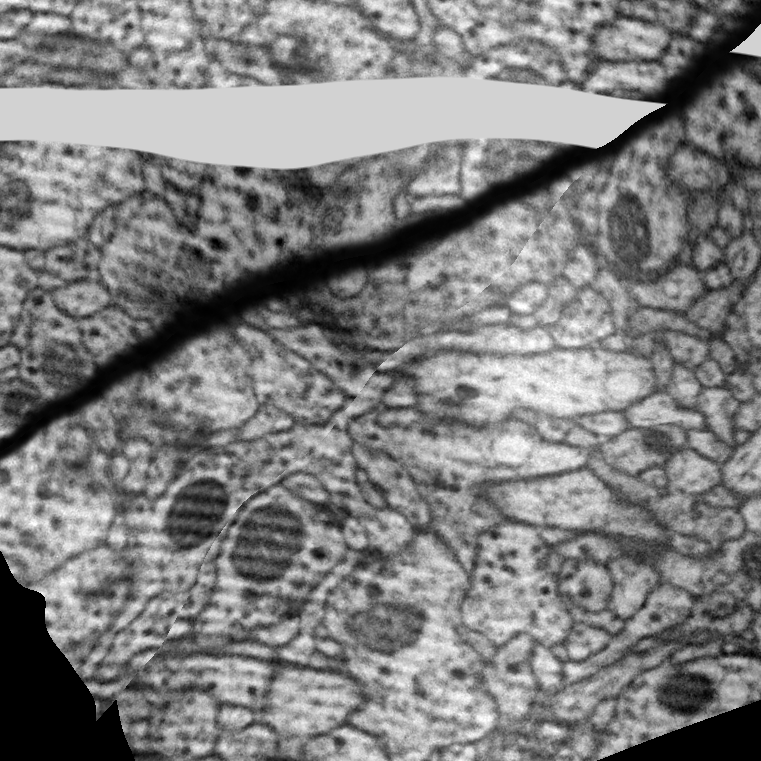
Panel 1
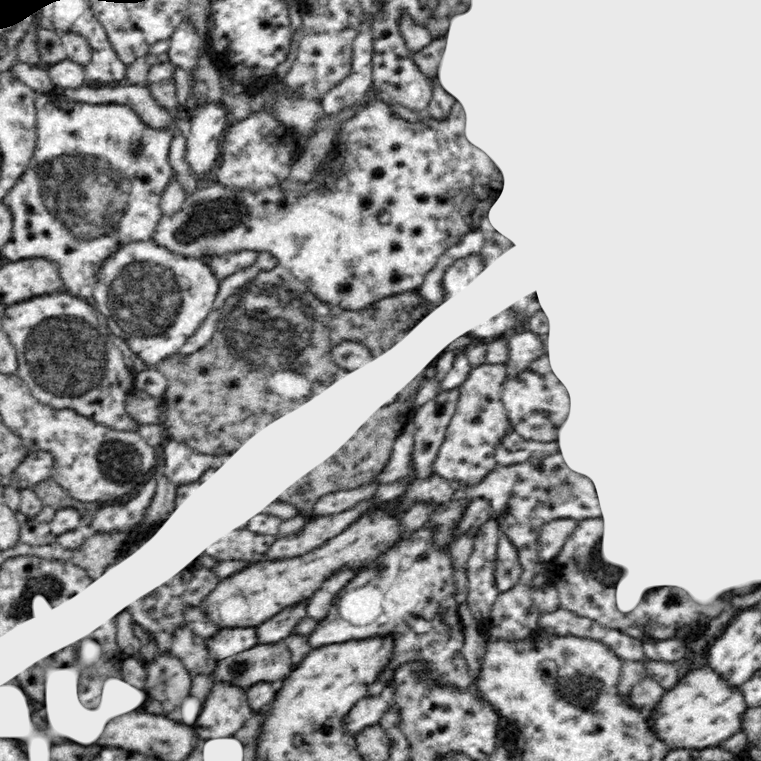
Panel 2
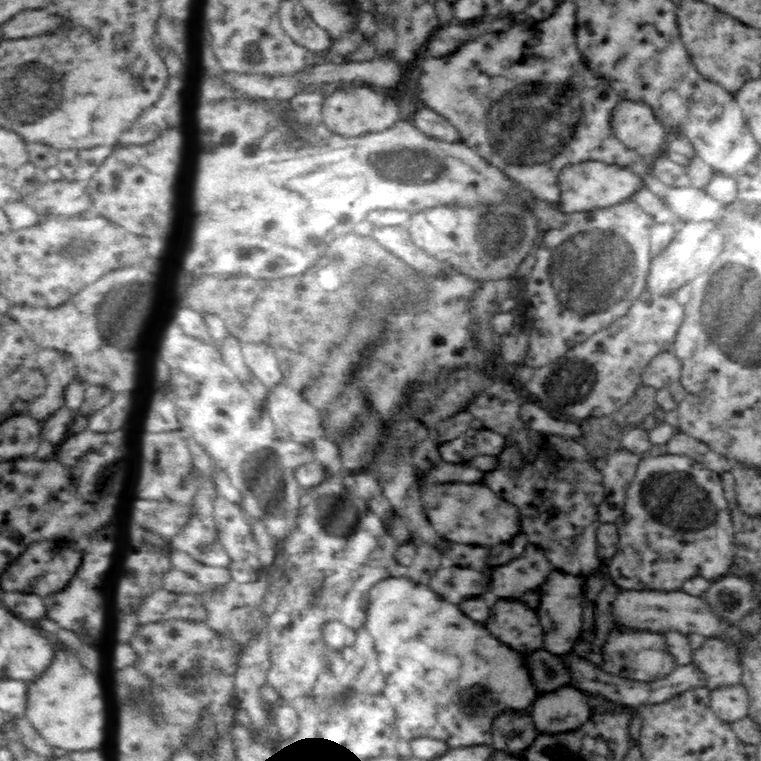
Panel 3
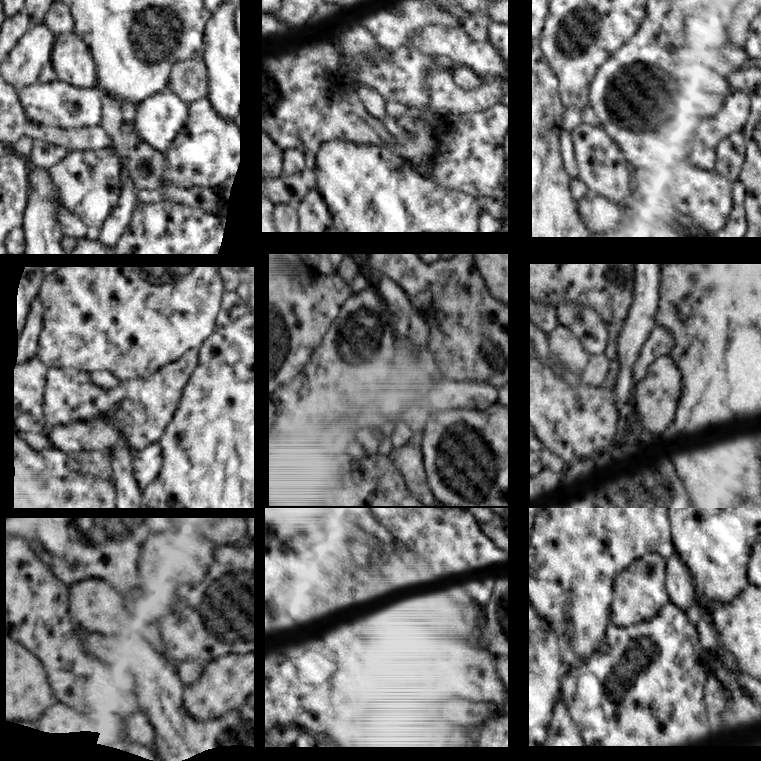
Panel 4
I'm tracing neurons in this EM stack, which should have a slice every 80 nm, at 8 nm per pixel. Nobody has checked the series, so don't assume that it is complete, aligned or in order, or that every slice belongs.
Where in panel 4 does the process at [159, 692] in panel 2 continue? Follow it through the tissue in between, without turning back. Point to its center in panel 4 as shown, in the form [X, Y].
[60, 104]

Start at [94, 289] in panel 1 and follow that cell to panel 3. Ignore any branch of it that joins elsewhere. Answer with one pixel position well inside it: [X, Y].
[62, 199]

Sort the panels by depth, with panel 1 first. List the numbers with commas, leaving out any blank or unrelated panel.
1, 2, 3, 4

